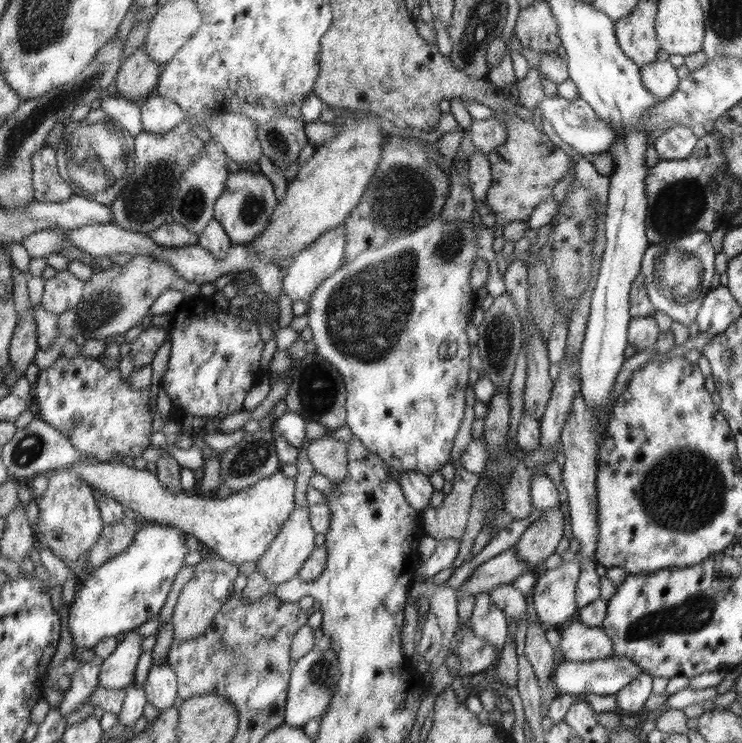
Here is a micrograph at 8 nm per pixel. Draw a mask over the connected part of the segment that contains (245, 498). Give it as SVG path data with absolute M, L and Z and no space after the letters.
M76 461L67 468L79 474L92 490L116 499L124 508L136 512L146 521L174 526L191 534L204 545L207 552L211 551L232 564L257 562L271 548L272 541L281 532L296 507L295 479L284 475L281 470L244 490L233 492L227 498L218 498L215 495L169 491L158 480L156 473L147 468L128 467L124 463Z

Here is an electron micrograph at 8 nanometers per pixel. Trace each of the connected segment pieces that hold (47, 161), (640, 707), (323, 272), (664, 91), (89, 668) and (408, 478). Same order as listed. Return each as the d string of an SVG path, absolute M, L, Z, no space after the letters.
M47 145L31 158L32 183L38 202L62 202L79 193L69 180L61 178L56 163L56 151Z
M644 672L639 674L622 690L616 693L616 704L624 713L640 716L645 713L646 700L652 694L652 674Z
M341 224L337 228L324 233L319 240L314 241L308 248L301 250L298 255L294 256L293 262L282 276L283 290L293 302L296 300L308 300L311 294L343 265L346 244L344 225Z
M670 61L653 62L642 67L643 85L659 100L666 100L676 89L681 78Z
M84 662L70 675L70 688L63 691L63 699L57 708L63 715L78 710L87 702L87 698L99 687L99 662Z
M407 470L402 471L397 478L404 496L416 510L422 511L431 506L430 498L432 498L434 488L432 488L428 477L428 475L422 474L420 471Z

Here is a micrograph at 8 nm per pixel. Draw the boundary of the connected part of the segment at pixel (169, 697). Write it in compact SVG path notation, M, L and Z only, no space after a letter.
M169 662L152 665L143 689L154 708L160 711L172 708L178 698L178 675Z

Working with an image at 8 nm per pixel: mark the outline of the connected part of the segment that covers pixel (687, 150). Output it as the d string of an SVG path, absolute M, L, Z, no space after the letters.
M676 125L655 135L652 146L664 160L684 160L691 156L699 141L698 136L687 126Z

